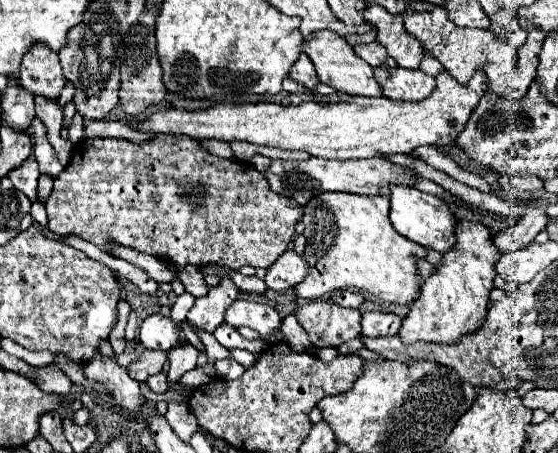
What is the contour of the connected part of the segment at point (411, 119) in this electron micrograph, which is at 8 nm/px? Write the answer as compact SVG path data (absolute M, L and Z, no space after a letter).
M478 69L472 79L466 83L466 85L460 85L454 77L450 77L450 73L446 71L440 71L438 77L436 77L436 89L422 101L392 101L388 97L352 97L348 103L318 103L318 101L308 101L308 103L300 103L298 107L294 105L278 105L278 103L240 103L240 105L232 105L232 103L216 103L208 109L202 109L202 111L186 111L186 109L176 109L176 107L168 107L168 109L156 109L148 119L144 121L138 121L138 119L132 119L128 123L130 129L134 131L140 131L140 133L180 133L180 135L190 135L194 139L220 139L220 141L248 141L248 143L254 143L254 145L264 145L264 147L278 147L278 149L290 149L290 151L306 151L314 157L322 157L322 159L370 159L370 157L376 157L376 155L390 155L390 153L410 153L414 147L420 147L420 145L436 145L436 147L446 147L450 143L454 143L456 135L464 129L472 109L478 105L480 97L486 93L488 89L488 79L486 79L486 73L482 69Z

